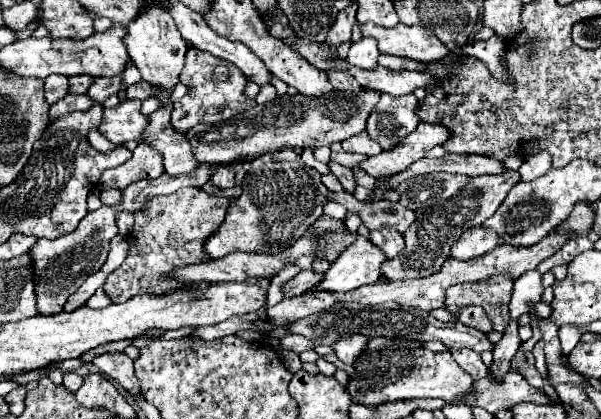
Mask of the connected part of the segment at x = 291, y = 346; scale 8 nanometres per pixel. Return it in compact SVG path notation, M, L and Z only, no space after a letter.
M284 335L282 339L280 339L280 345L282 345L282 349L288 349L288 351L294 351L294 353L302 353L302 351L308 351L308 349L314 349L314 345L308 341L308 339L304 339L302 335Z

